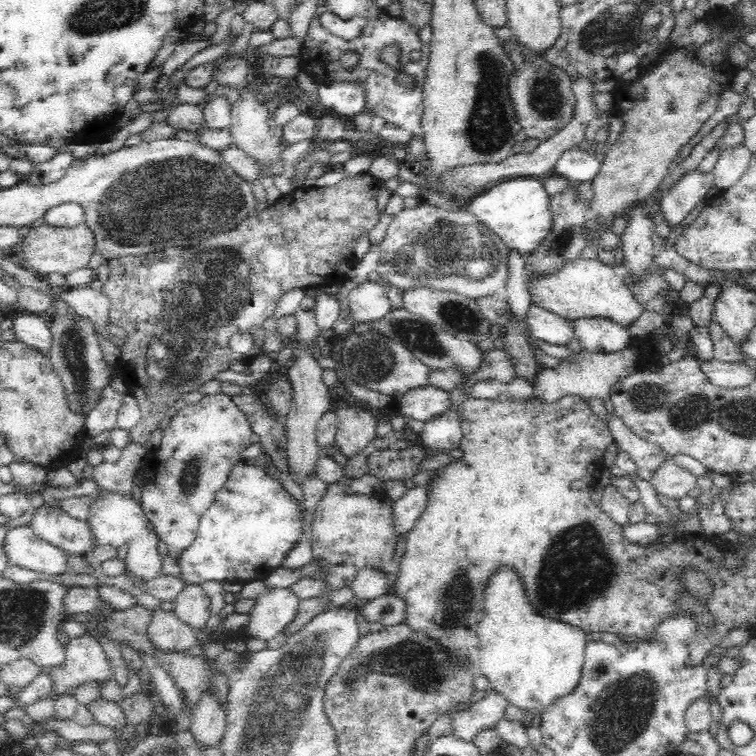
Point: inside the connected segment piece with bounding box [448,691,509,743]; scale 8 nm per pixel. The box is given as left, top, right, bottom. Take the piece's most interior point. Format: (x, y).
(464, 724)

